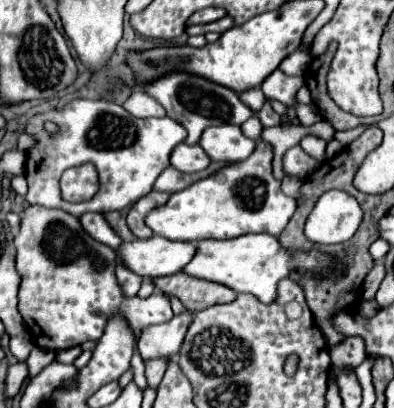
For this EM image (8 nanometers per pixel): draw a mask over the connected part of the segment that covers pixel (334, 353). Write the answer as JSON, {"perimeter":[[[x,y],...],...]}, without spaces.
{"perimeter":[[[346,337],[344,343],[338,343],[336,347],[330,349],[330,359],[334,369],[340,369],[340,367],[356,369],[366,359],[364,341],[360,337]]]}

